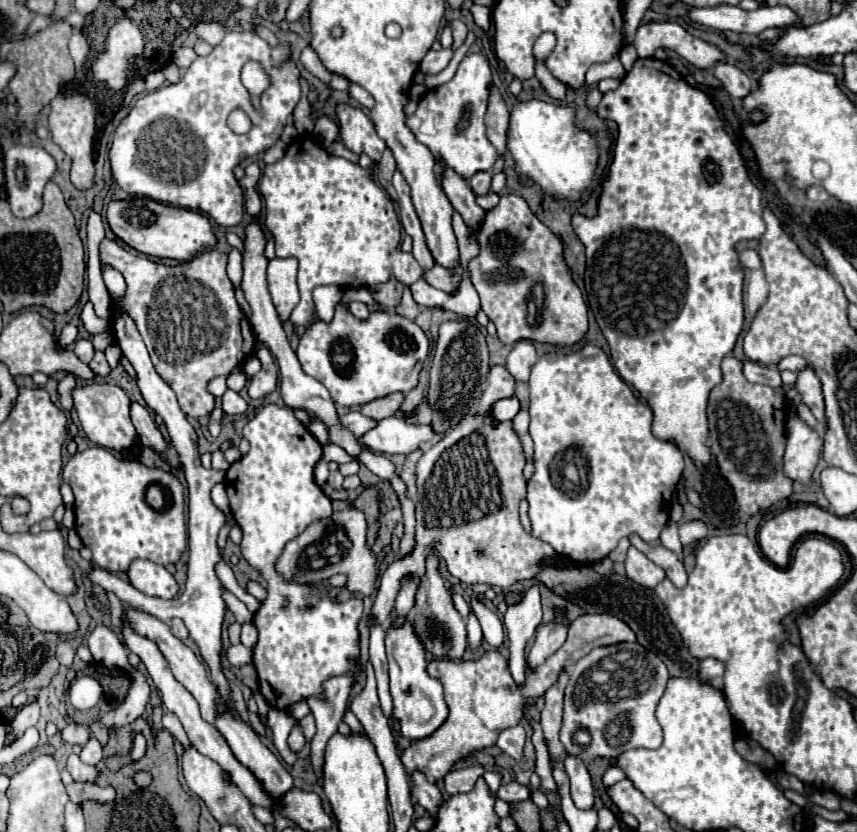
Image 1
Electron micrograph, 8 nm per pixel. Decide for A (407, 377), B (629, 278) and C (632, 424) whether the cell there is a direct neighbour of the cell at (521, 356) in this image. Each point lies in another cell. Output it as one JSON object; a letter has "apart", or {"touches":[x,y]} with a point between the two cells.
{"A":"apart","B":"apart","C":{"touches":[531,369]}}

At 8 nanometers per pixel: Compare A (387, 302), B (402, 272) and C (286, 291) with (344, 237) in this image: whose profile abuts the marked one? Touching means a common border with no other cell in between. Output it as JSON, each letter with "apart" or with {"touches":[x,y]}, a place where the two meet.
{"A":{"touches":[382,283]},"B":{"touches":[391,261]},"C":{"touches":[296,280]}}

